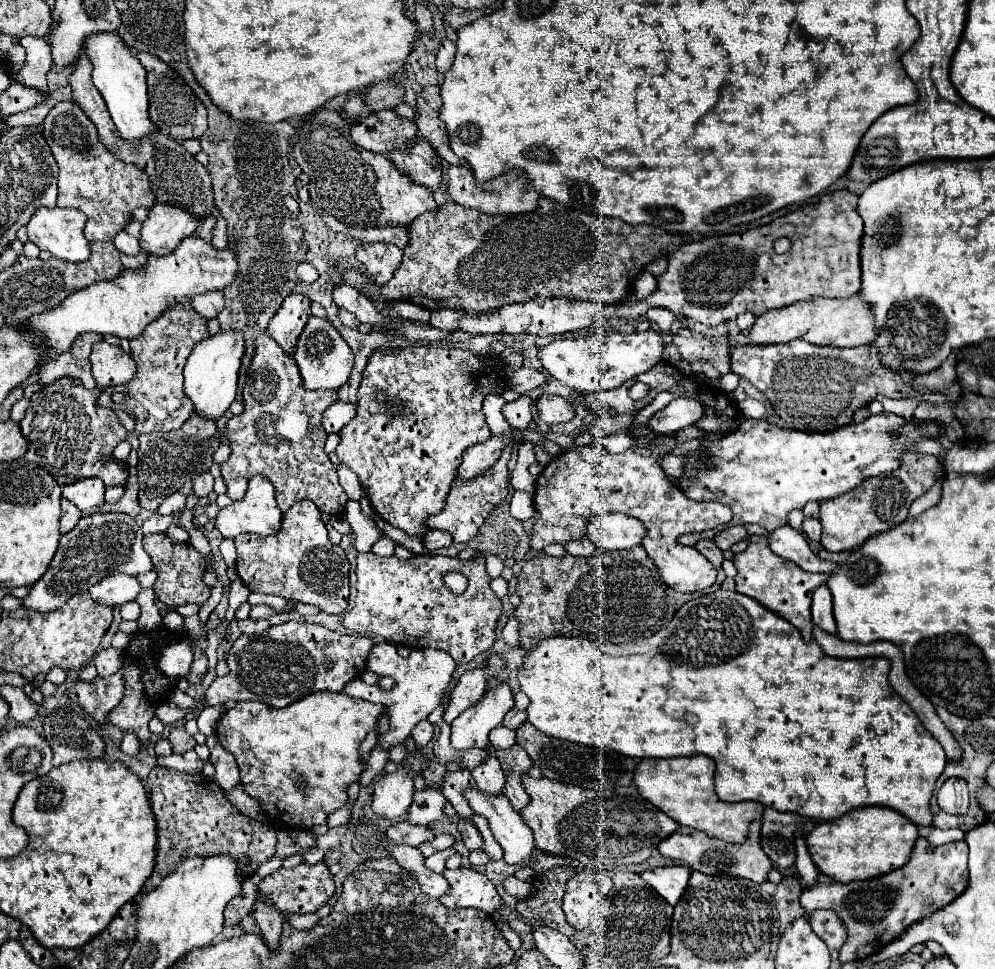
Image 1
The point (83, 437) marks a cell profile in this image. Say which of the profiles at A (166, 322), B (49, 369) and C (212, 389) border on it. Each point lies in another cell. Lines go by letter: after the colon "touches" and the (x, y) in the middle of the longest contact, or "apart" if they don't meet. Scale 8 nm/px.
A: touches (103, 406)
B: touches (71, 377)
C: apart

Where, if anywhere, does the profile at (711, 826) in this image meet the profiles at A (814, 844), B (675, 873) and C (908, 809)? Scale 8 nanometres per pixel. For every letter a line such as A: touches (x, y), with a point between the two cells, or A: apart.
A: apart
B: apart
C: touches (713, 778)

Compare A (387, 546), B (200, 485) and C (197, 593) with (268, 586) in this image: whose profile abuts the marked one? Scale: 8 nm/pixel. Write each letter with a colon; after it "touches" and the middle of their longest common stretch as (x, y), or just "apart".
A: apart
B: apart
C: apart

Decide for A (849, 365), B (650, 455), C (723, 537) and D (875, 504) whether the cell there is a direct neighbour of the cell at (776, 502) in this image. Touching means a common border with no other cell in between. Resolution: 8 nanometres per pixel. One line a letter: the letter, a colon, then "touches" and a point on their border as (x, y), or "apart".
A: touches (822, 431)
B: touches (706, 501)
C: touches (735, 524)
D: touches (867, 478)

